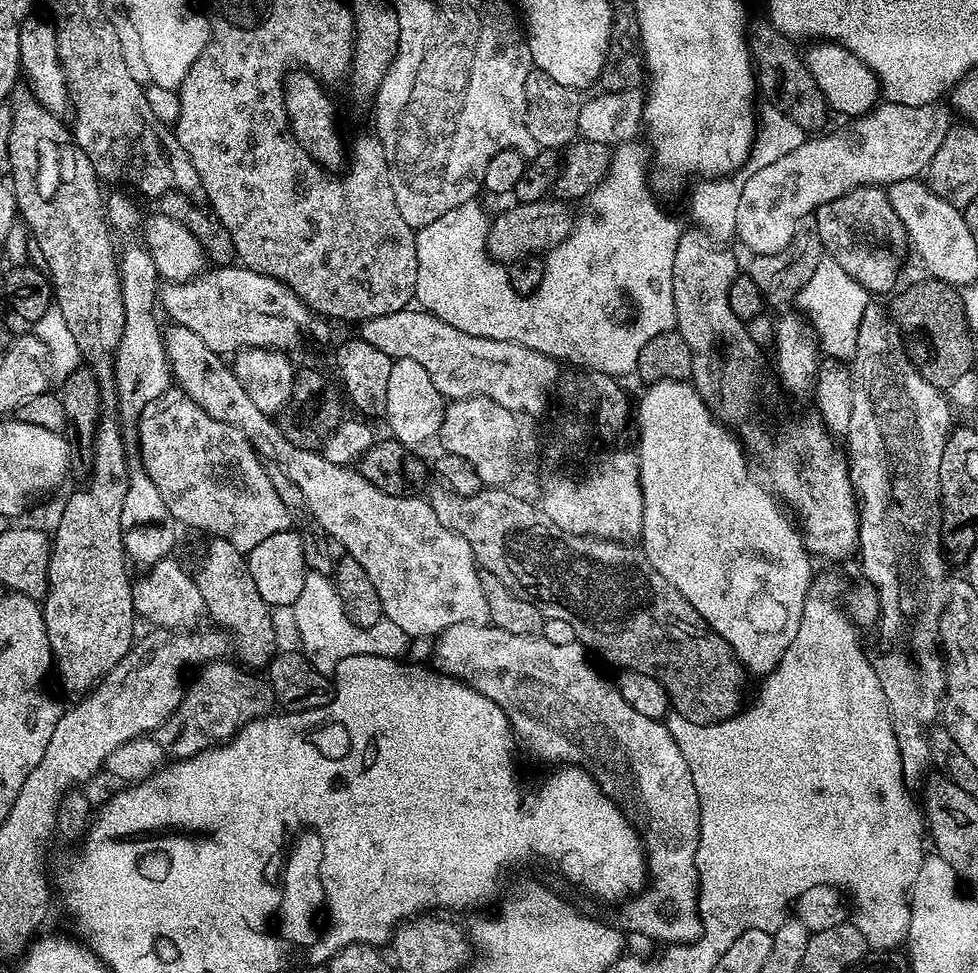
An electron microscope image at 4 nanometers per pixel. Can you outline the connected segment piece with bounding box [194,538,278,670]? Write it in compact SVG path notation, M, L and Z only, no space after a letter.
M212 538L207 541L209 544L204 548L204 557L200 560L200 565L194 568L194 579L198 590L202 590L202 598L207 615L212 616L211 623L215 627L228 633L231 647L237 652L239 663L252 670L267 669L268 663L278 651L276 645L276 624L272 621L274 616L273 609L269 608L268 603L258 594L258 586L248 569L248 557L245 553L238 551L230 542L219 538Z

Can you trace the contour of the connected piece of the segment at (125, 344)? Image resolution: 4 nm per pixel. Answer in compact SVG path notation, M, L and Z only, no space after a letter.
M137 246L121 251L118 256L120 269L120 289L124 303L124 329L122 342L114 358L114 378L120 407L118 415L121 421L139 421L142 410L154 398L158 398L167 388L173 387L172 368L168 365L168 355L164 349L161 325L156 325L156 316L152 313L158 304L158 277L154 258L150 258L147 248Z

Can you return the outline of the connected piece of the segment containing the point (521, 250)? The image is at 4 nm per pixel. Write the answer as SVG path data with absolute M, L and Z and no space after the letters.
M545 198L538 202L525 204L513 203L512 208L491 217L488 224L488 254L498 264L505 266L518 262L518 258L526 258L547 253L561 244L572 232L574 212L567 203L559 198Z

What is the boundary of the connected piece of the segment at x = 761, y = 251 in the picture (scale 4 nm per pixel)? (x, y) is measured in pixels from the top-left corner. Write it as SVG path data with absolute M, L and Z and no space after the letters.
M889 100L879 103L871 112L849 123L852 125L847 132L809 137L797 150L749 173L738 198L735 237L755 257L776 254L784 250L793 234L799 231L800 220L826 202L852 189L917 179L927 171L935 151L953 127L953 113L943 104L914 107Z

